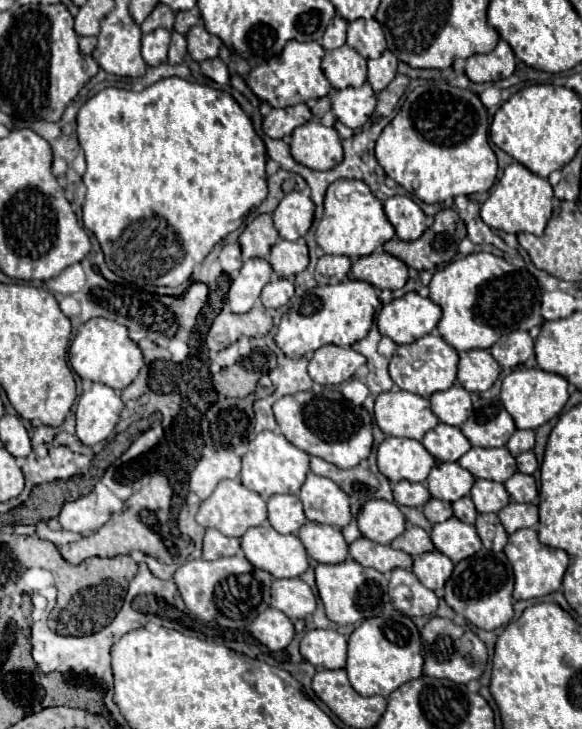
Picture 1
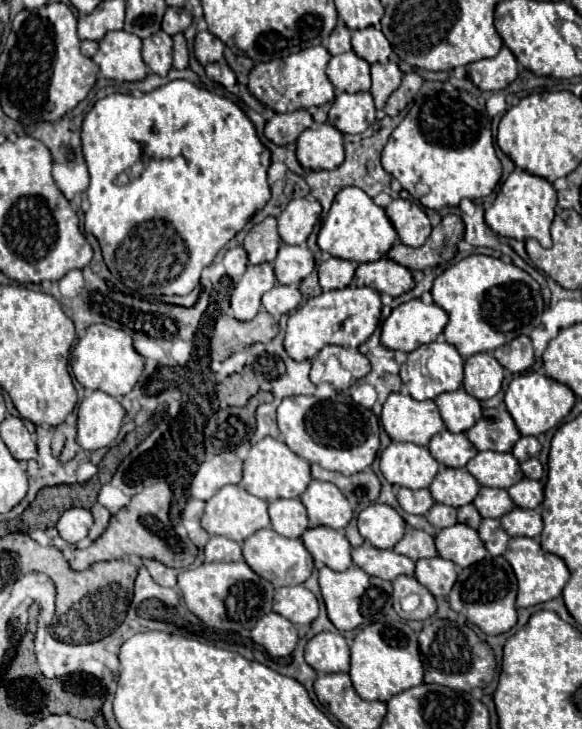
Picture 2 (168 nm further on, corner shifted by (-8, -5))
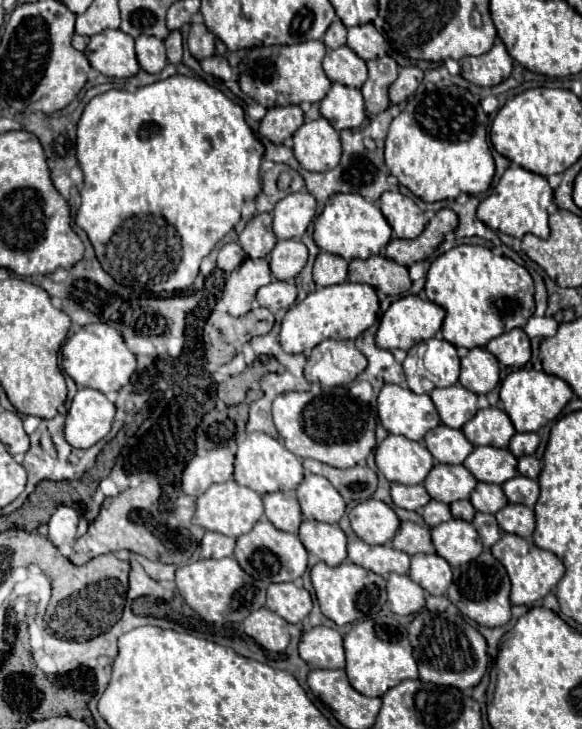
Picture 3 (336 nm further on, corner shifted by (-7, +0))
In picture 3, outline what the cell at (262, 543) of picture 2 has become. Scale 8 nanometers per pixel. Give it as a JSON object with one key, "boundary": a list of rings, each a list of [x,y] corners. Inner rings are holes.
{"boundary":[[[258,521],[254,529],[236,539],[234,559],[238,565],[254,579],[264,583],[280,583],[280,581],[296,581],[308,569],[308,553],[294,533],[284,533],[276,529],[270,521]]]}

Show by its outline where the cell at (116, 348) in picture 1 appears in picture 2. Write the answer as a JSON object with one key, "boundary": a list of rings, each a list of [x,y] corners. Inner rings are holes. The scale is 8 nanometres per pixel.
{"boundary":[[[107,324],[89,326],[85,336],[77,342],[77,346],[71,352],[71,368],[73,368],[75,378],[87,390],[103,390],[105,394],[115,396],[115,398],[125,396],[133,390],[139,376],[143,374],[143,366],[145,366],[145,360],[133,348],[131,336]]]}

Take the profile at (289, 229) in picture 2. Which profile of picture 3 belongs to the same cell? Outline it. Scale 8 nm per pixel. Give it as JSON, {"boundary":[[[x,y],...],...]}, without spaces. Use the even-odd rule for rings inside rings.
{"boundary":[[[306,191],[290,193],[274,207],[274,235],[278,239],[300,239],[314,217],[316,199]]]}

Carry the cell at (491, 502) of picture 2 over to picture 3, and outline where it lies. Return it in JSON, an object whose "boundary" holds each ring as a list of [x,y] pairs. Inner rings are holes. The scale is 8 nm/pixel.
{"boundary":[[[478,483],[476,489],[472,491],[470,501],[472,501],[474,509],[480,513],[496,513],[508,505],[508,499],[506,499],[502,487],[492,485],[492,483]]]}

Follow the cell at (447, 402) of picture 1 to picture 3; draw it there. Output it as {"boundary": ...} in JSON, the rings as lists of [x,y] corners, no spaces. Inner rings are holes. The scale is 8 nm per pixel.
{"boundary":[[[460,383],[444,387],[444,389],[434,389],[430,393],[430,397],[432,397],[432,401],[438,409],[438,415],[440,415],[442,423],[452,427],[452,429],[460,429],[478,411],[476,393],[468,391]]]}

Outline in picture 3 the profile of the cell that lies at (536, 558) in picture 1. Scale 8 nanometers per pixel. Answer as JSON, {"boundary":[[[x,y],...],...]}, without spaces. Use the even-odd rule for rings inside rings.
{"boundary":[[[502,533],[502,537],[490,547],[490,551],[506,567],[511,583],[510,601],[513,605],[534,605],[538,599],[546,597],[564,575],[562,561],[554,553],[544,551],[532,541],[512,533]]]}

